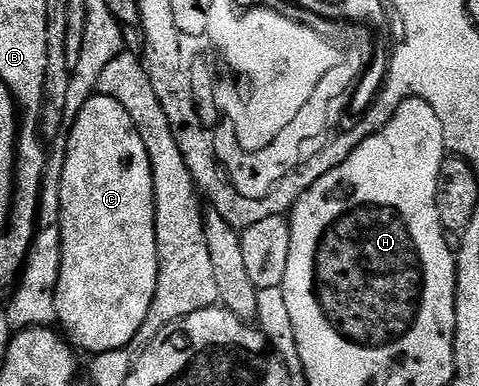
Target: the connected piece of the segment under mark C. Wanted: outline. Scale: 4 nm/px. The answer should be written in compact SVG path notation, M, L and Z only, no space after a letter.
M92 95L86 102L86 106L82 106L82 110L76 115L76 119L71 121L67 132L62 186L60 187L60 197L62 198L62 210L60 211L62 266L58 274L54 316L57 321L60 319L61 326L59 325L59 327L62 329L63 335L77 349L85 348L88 354L128 348L135 341L142 322L146 322L146 314L150 314L150 302L154 302L154 290L158 286L160 259L158 258L158 245L156 245L154 178L152 177L152 167L150 166L150 154L146 154L146 142L142 142L142 134L138 134L138 130L134 126L134 118L130 118L130 114L126 114L126 106L122 106L122 102L118 102L109 96Z

